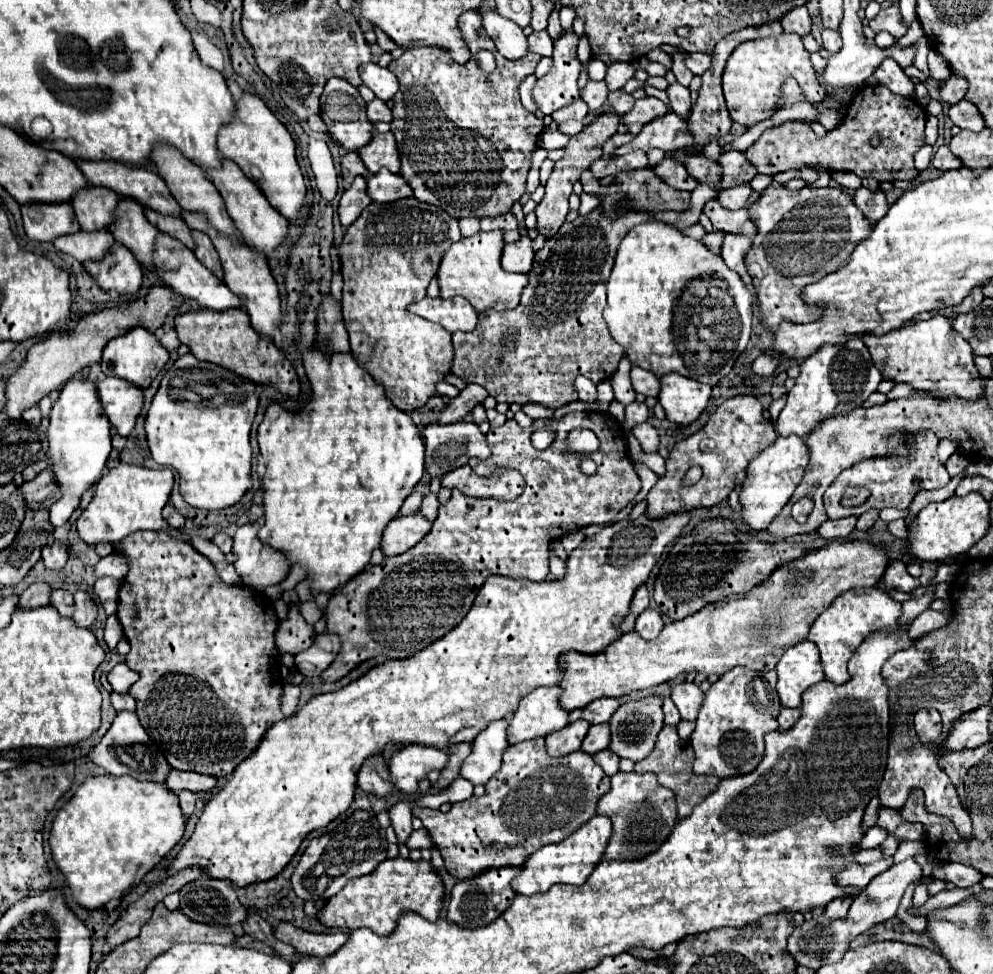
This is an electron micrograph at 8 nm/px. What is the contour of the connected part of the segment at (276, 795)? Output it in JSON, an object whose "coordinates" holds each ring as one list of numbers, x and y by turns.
{"coordinates":[[688,512,682,514,672,514,666,516,662,520,650,520,646,514,642,514,638,520,630,522,630,520,622,520,614,526,602,528,598,534,590,536,584,540,584,544,580,548,576,548,572,552,572,556,566,560,566,578,564,580,552,580,552,582,528,582,528,580,512,580,512,578,500,578,500,576,492,576,488,578,488,582,484,582,484,586,480,588,470,612,466,614,466,618,460,622,460,626,456,626,456,630,452,630,450,634,446,634,440,642,434,642,432,646,428,646,426,650,422,650,420,654,414,654,412,658,406,660,388,660,382,666,372,668,368,674,364,674,360,680,344,686,342,690,330,692,330,694,322,694,312,698,302,710,298,710,292,718,288,720,280,720,276,722,268,734,264,736,264,740,260,742,256,754,252,754,250,758,246,758,240,766,236,766,236,770,230,774,226,786,204,806,204,812,196,824,194,834,190,836,190,840,184,844,184,848,178,852,178,856,172,860,172,864,168,866,170,874,176,874,178,870,184,868,192,868,198,866,202,870,208,872,210,878,220,878,220,880,230,880,234,886,246,888,254,882,266,882,276,878,292,860,292,856,298,852,302,840,316,828,324,828,328,822,332,822,334,818,338,818,344,810,348,810,348,806,354,800,354,788,356,788,356,772,360,770,362,762,366,758,370,758,376,752,382,752,384,746,392,740,392,742,400,742,400,744,422,744,422,746,434,746,434,748,448,748,452,744,458,742,472,742,490,722,494,720,502,720,508,714,514,714,518,710,518,704,524,696,528,696,534,688,538,686,556,686,562,680,562,672,560,672,560,652,564,650,578,650,584,654,596,654,602,648,606,648,612,638,618,638,622,632,616,628,624,616,628,614,630,608,630,600,636,592,636,588,640,584,644,584,648,580,650,570,654,568,654,564,660,560,666,544,670,544,672,540,676,540,682,532,682,528,688,524]]}

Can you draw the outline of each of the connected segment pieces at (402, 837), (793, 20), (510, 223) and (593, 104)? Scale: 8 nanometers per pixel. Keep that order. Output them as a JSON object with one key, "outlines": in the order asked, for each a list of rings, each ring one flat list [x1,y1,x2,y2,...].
{"outlines":[[[398,802,394,804,388,814,390,814,390,820,392,820,392,828,396,830,396,836,398,836,398,842,400,844,406,844,408,836,410,836,410,818,412,818,412,802]],[[798,6,796,10,788,12,782,20,780,20,784,32,792,32,792,34,798,34,798,36,806,36,812,32,812,18,808,14,808,10,802,6]],[[502,214,500,218,482,218,480,230,502,230,504,242,516,242,520,238,518,234,518,220,514,214]],[[588,80,586,88,584,88,584,94,582,94,582,100,590,106,590,110,598,110,608,98,608,86,606,82,594,82,594,80]]]}

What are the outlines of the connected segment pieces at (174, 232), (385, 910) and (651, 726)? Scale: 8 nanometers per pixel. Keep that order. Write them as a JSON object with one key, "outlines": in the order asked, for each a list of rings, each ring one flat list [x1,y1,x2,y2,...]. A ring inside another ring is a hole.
{"outlines":[[[144,208,144,214,148,218,148,222,152,222,154,226,158,226,160,232,170,234,172,238,180,240,182,244,186,244,190,250,194,250,194,242,190,236,190,228,184,224,184,220,180,216,168,216,168,214,160,214,152,208]],[[384,860,380,866,364,878,350,880,336,896,332,896,326,906,318,912,318,920,328,928,370,928,378,936,390,936,396,928,400,914,416,912,428,922,436,922,444,900,444,884,436,872,430,870,430,864,420,860]],[[648,696,648,698,640,698,640,700,634,700,634,702,626,702,622,704,614,714,612,718,608,720,610,724,610,746,608,750,618,754,620,758,630,758,632,762,638,762,638,760,644,760,652,748,654,748,654,742,656,742,656,736,658,732,662,730,664,726,664,714,662,714,662,696]]]}

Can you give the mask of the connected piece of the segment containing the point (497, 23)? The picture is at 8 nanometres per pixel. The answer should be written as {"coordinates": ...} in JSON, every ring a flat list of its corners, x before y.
{"coordinates":[[484,10,484,28,488,36,494,40,496,50,510,60,524,58,528,54,528,40,520,26,508,22,508,18,500,18,500,14,492,10]]}

